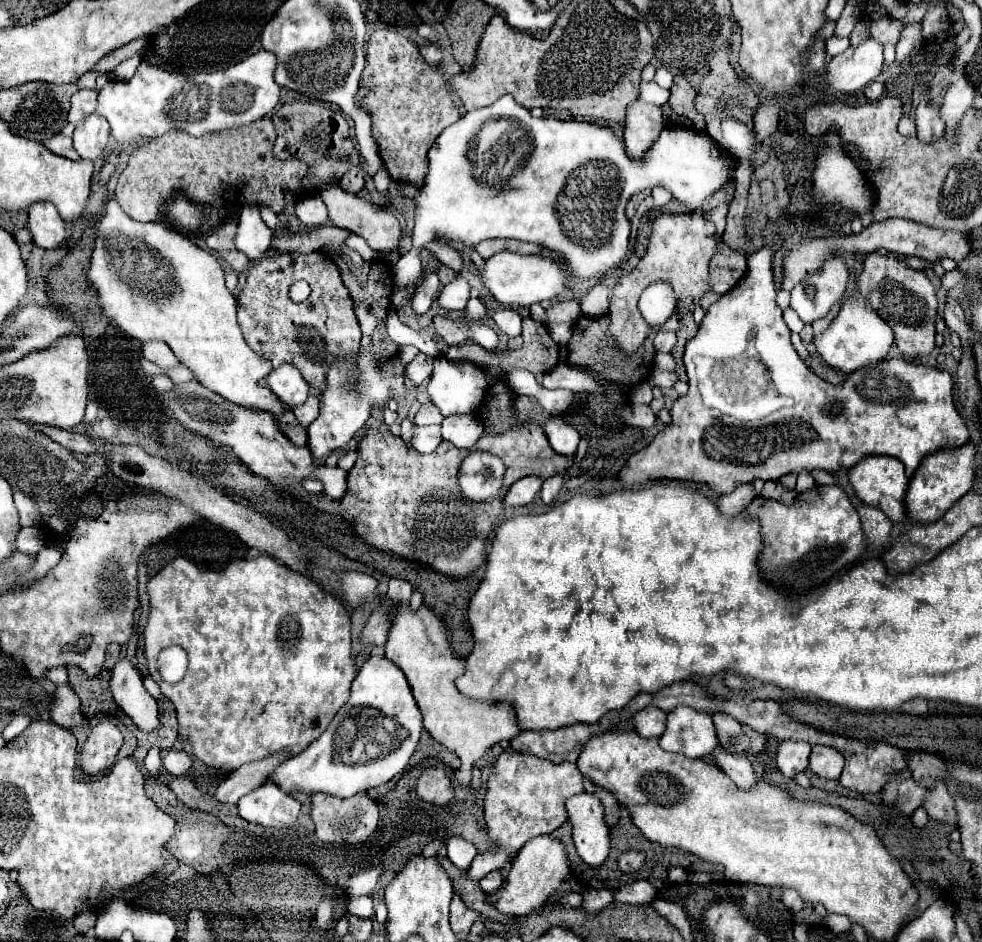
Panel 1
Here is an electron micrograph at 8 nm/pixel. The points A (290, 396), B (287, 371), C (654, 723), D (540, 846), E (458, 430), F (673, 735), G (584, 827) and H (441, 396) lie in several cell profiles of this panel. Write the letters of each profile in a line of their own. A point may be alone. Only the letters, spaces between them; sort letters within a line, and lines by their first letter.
A B
C
D
E
F
G
H

